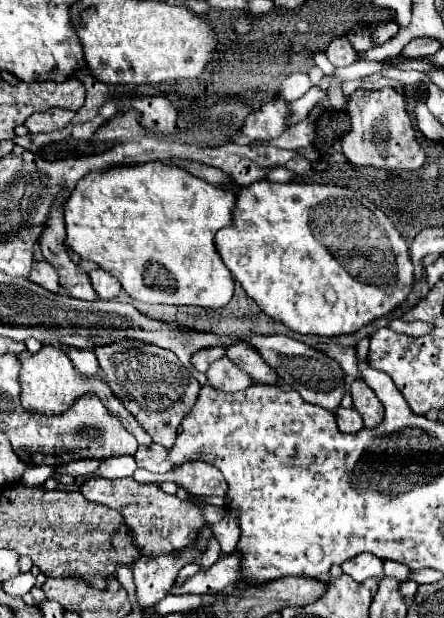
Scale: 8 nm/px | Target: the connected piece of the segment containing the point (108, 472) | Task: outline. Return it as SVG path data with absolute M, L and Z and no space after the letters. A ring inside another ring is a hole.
M115 456L115 458L107 458L101 460L101 466L87 476L79 476L75 478L74 484L81 485L87 478L99 476L99 478L125 478L125 476L133 476L137 464L133 460L133 456Z

